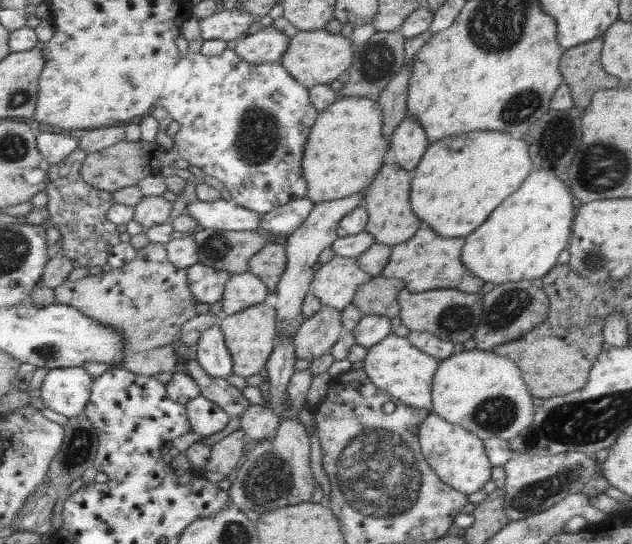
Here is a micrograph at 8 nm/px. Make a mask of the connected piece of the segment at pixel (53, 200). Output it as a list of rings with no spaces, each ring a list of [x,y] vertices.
[[[79,148],[63,162],[52,165],[49,174],[49,188],[46,193],[50,198],[48,209],[52,217],[43,224],[47,229],[58,228],[62,234],[62,250],[59,255],[65,255],[76,260],[78,268],[105,266],[110,262],[110,256],[115,246],[121,243],[119,226],[108,215],[112,206],[117,204],[115,194],[103,191],[89,184],[82,173],[88,152]]]

